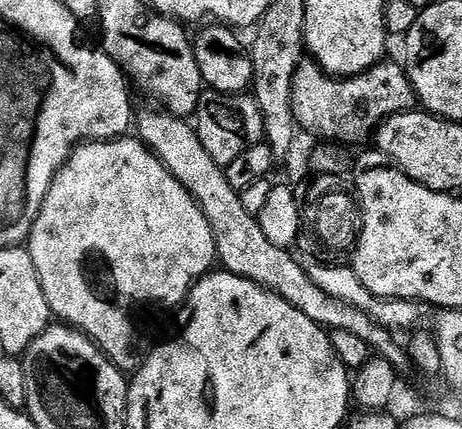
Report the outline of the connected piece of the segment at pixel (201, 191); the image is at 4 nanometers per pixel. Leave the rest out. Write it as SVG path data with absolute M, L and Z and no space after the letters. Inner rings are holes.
M166 110L158 111L143 112L140 116L138 113L138 139L151 149L152 154L169 170L169 174L173 174L173 178L177 178L177 182L181 182L181 186L189 190L205 218L209 218L218 263L226 271L276 292L278 296L285 298L285 302L289 302L289 306L297 306L297 310L301 310L305 318L317 322L321 327L331 332L345 330L354 334L355 337L364 339L372 353L378 354L382 359L394 361L395 340L391 337L394 335L371 319L369 314L365 314L365 310L357 310L357 306L325 294L325 290L321 290L321 286L317 286L313 278L309 278L302 263L290 256L292 253L288 249L273 246L273 242L265 238L265 230L261 230L258 219L251 216L245 206L241 206L239 193L233 190L233 186L229 186L225 168L209 156L205 146L201 146L201 138L194 127L186 119L173 116Z

